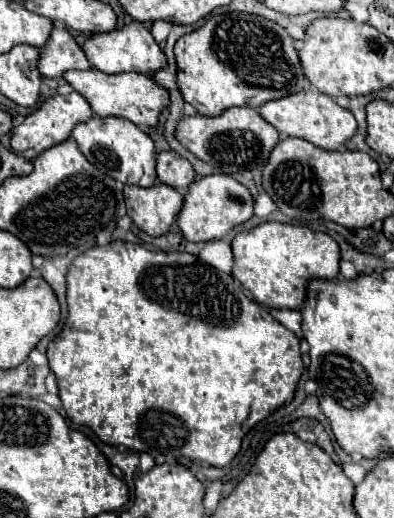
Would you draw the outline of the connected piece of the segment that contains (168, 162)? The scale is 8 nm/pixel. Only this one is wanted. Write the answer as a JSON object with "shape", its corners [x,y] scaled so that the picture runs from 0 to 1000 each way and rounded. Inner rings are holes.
{"shape":[[[419,292],[398,299],[398,342],[429,361],[475,369],[480,357],[495,349],[495,330],[470,303],[439,292]]]}

